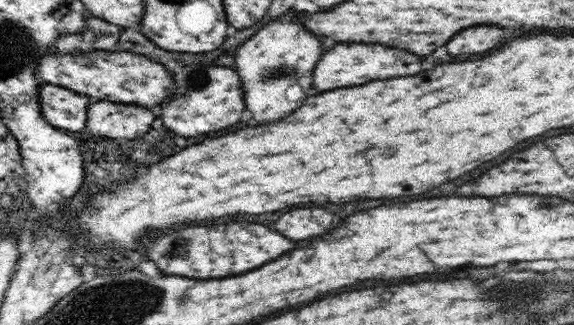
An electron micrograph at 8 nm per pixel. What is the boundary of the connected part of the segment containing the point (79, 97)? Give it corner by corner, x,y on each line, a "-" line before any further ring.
42,85
40,105
43,117
60,131
82,131
86,127
88,95
58,85

